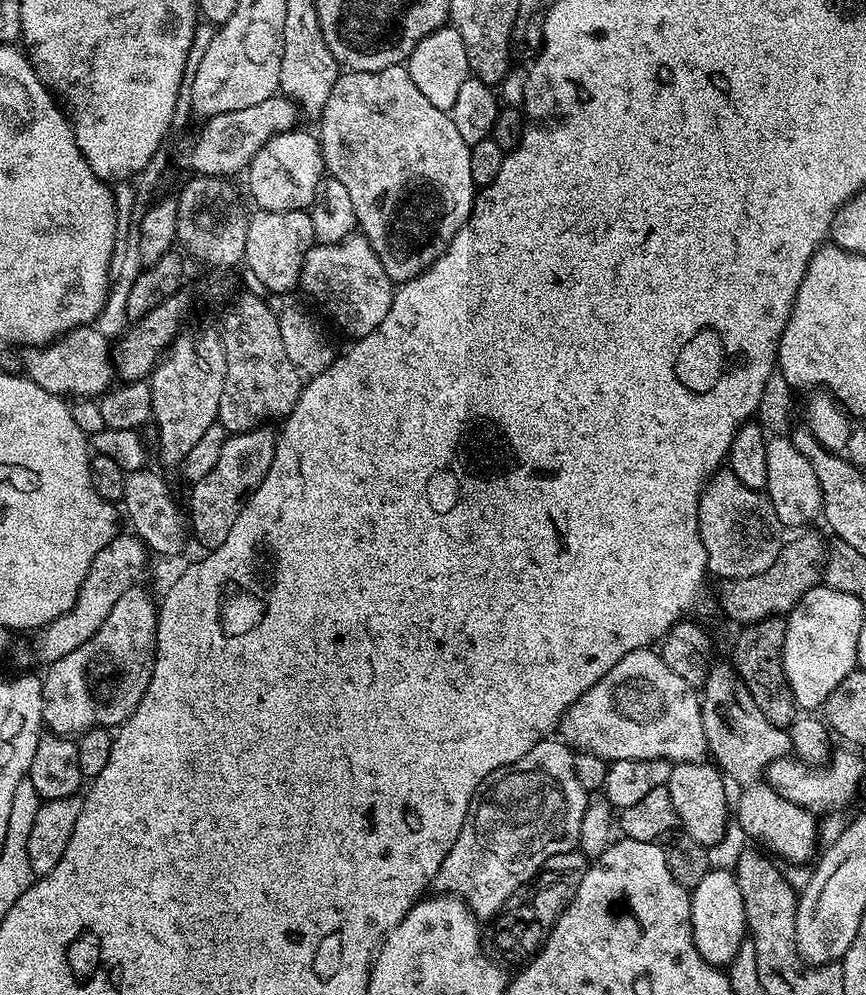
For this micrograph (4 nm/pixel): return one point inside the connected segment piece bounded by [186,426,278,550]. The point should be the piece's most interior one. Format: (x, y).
(216, 501)

